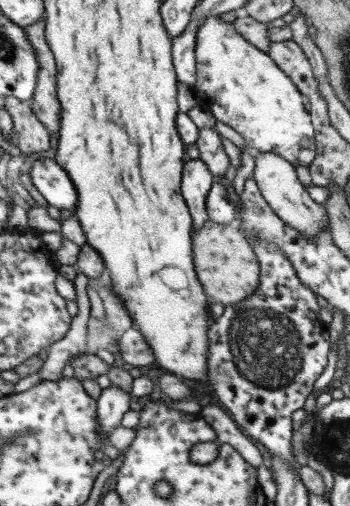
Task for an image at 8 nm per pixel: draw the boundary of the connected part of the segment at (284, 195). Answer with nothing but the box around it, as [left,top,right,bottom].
[252,152,327,238]

